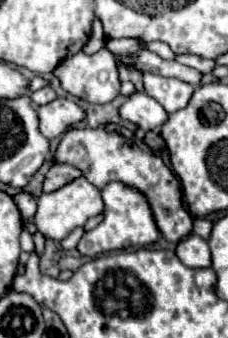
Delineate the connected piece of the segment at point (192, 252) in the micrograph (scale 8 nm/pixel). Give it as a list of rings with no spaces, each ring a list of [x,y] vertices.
[[[186,236],[176,246],[176,256],[188,268],[208,268],[210,266],[210,248],[208,242],[200,236]]]

